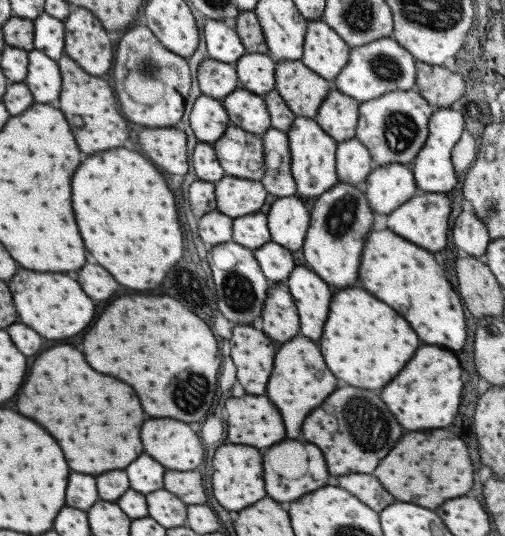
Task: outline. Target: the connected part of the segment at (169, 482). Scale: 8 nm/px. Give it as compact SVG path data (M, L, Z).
M165 471L163 489L167 489L186 505L205 503L205 493L201 487L201 475L197 471Z

